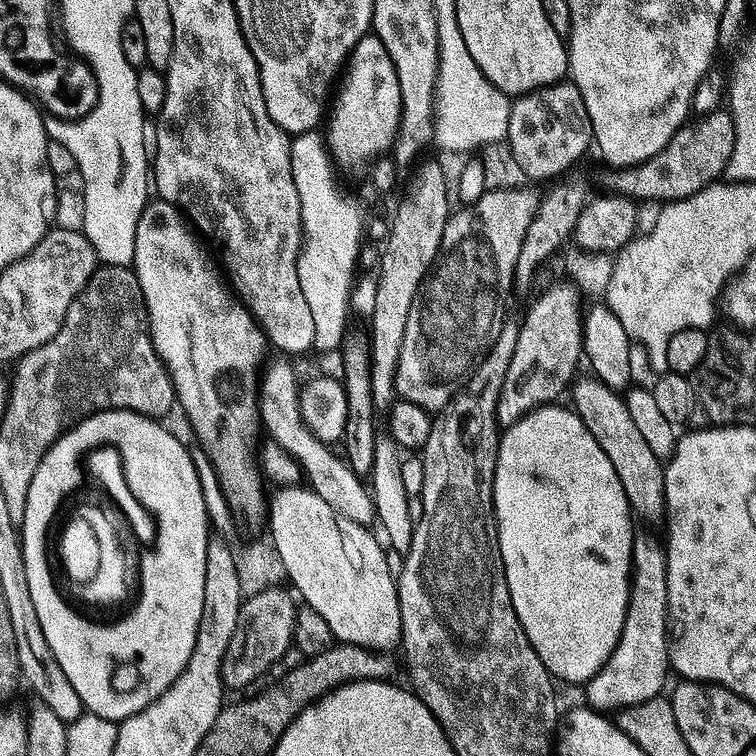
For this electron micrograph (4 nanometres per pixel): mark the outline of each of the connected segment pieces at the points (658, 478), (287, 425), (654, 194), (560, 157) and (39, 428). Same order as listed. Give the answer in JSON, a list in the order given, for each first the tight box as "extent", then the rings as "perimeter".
[{"extent":[570,378,668,520],"perimeter":[[[597,378],[590,380],[577,379],[570,389],[572,396],[571,407],[577,416],[594,434],[594,442],[606,450],[606,458],[614,462],[614,470],[618,470],[618,478],[622,478],[622,490],[626,490],[628,505],[633,513],[644,520],[665,519],[668,507],[666,506],[666,482],[664,481],[665,465],[650,450],[646,438],[642,438],[638,426],[634,426],[634,418],[630,418],[628,401],[621,393],[615,392]]]},{"extent":[260,361,377,528],"perimeter":[[[272,361],[263,369],[260,379],[260,417],[263,429],[271,436],[271,441],[286,450],[294,459],[300,462],[305,479],[313,492],[316,492],[334,514],[346,518],[347,521],[354,522],[370,528],[377,523],[376,503],[373,502],[372,493],[365,484],[363,477],[357,475],[347,461],[338,458],[329,445],[326,445],[312,433],[303,422],[301,414],[300,383],[296,378],[289,361]]]},{"extent":[600,110,736,202],"perimeter":[[[728,110],[714,112],[697,121],[696,125],[693,123],[681,128],[680,133],[666,146],[666,150],[662,150],[662,154],[650,158],[645,164],[639,164],[636,168],[604,170],[600,176],[603,191],[637,202],[675,202],[696,196],[711,184],[717,183],[727,173],[730,158],[734,158],[736,123]]]},{"extent":[506,82,594,182],"perimeter":[[[561,82],[519,97],[512,106],[506,141],[513,148],[514,158],[528,175],[529,181],[552,182],[571,173],[568,171],[594,144],[590,114],[586,114],[586,102],[582,102],[578,86],[571,82]]]},{"extent":[8,266,177,440],"perimeter":[[[107,266],[97,267],[96,273],[92,275],[92,280],[84,288],[84,293],[76,299],[70,306],[66,314],[66,322],[62,330],[46,346],[34,350],[29,356],[15,365],[16,381],[11,381],[10,387],[12,397],[8,403],[8,408],[24,408],[24,416],[36,416],[36,440],[59,440],[66,430],[71,430],[80,423],[81,420],[88,419],[98,412],[137,412],[139,416],[151,416],[153,418],[164,418],[172,412],[172,407],[177,407],[176,388],[172,385],[172,376],[168,368],[160,360],[160,355],[156,353],[156,348],[152,344],[152,333],[148,323],[148,305],[144,303],[142,286],[138,282],[135,271],[132,268],[110,268]]]}]

